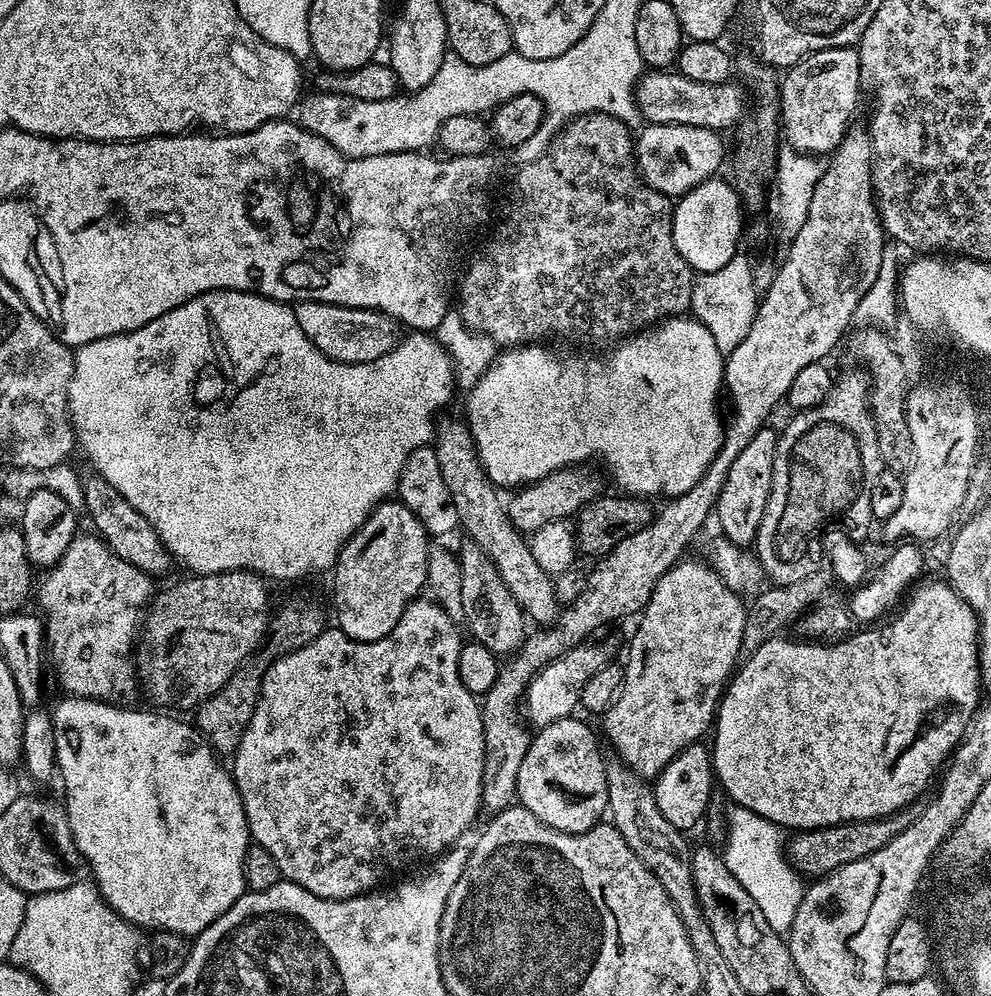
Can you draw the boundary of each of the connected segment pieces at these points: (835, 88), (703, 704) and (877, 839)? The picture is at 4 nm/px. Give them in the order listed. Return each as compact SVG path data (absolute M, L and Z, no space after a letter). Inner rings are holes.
M852 46L811 52L787 69L778 84L778 107L787 143L796 151L817 158L835 152L853 123L860 84L860 53Z
M685 559L683 562L674 565L666 575L658 582L650 602L644 607L642 615L639 617L640 625L636 628L636 633L632 636L632 645L628 648L628 664L623 665L624 686L620 689L620 695L612 703L612 707L603 713L604 732L608 735L610 743L616 747L616 752L621 756L623 763L629 768L633 768L638 775L645 778L655 778L673 760L683 748L697 743L704 731L711 729L714 724L714 717L718 711L718 705L722 699L722 693L726 685L731 681L738 668L738 661L741 659L743 646L743 631L746 630L748 612L743 599L729 585L724 583L724 579L715 567L704 564L695 564L694 561Z
M909 806L892 816L883 816L877 820L855 820L849 824L835 824L833 828L800 830L793 835L796 836L793 840L787 841L786 855L801 877L829 876L842 866L850 866L850 862L858 862L858 858L870 858L874 850L882 850L882 846L894 842L894 838L898 838L898 834L902 834L906 826L916 821L917 815L917 809Z

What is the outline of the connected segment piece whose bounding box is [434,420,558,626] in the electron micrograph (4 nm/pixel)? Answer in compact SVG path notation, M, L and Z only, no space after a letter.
M448 420L441 428L439 425L434 436L434 447L438 458L438 466L442 470L442 478L446 478L450 498L458 510L460 528L472 535L469 536L471 543L480 548L485 548L490 554L490 558L498 566L498 572L502 574L502 582L506 582L506 586L510 586L510 594L514 594L514 598L524 609L527 619L532 622L537 620L540 623L537 625L540 626L555 624L558 619L558 603L555 596L553 577L538 566L538 562L534 560L534 554L531 553L529 548L529 541L512 525L506 511L505 501L503 499L500 501L499 494L501 495L501 493L498 491L497 485L491 483L488 475L484 472L480 455L476 452L476 443L472 441L472 433L469 432L467 423L460 421L459 424L456 420Z

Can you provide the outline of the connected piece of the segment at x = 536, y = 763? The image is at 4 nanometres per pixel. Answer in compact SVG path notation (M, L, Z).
M572 716L562 718L558 722L550 722L532 736L532 745L526 750L526 758L522 758L522 766L518 766L518 782L515 799L519 807L530 810L534 818L538 818L546 826L559 832L588 832L601 823L608 812L608 768L600 757L600 744L596 736Z

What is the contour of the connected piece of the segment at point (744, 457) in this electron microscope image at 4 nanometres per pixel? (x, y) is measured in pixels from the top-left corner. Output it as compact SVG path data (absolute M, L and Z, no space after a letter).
M765 426L750 438L750 442L742 454L734 460L734 466L730 466L730 474L726 474L726 482L720 491L720 497L716 499L714 520L720 523L723 539L729 540L737 546L752 546L756 543L758 526L762 522L762 514L768 506L768 495L772 489L776 462L777 429Z

